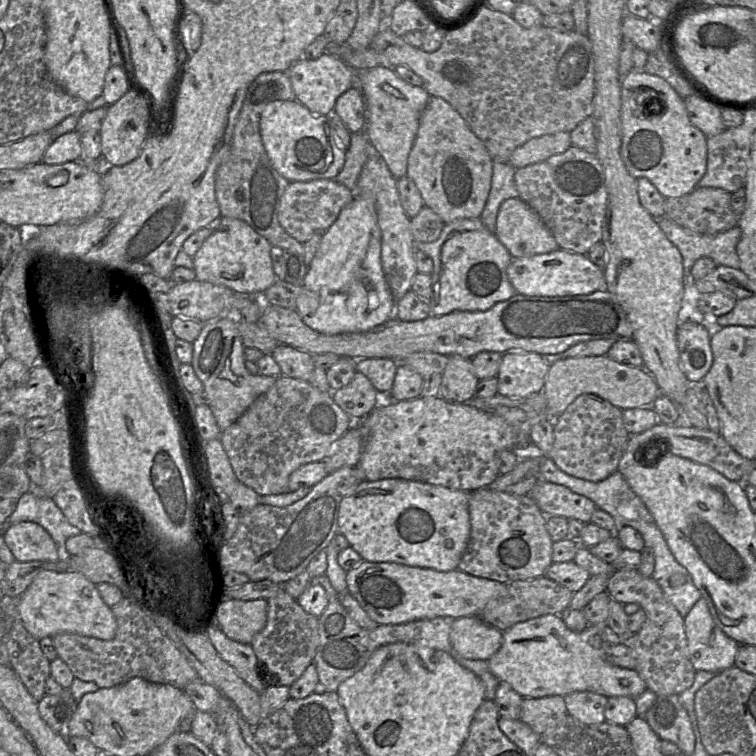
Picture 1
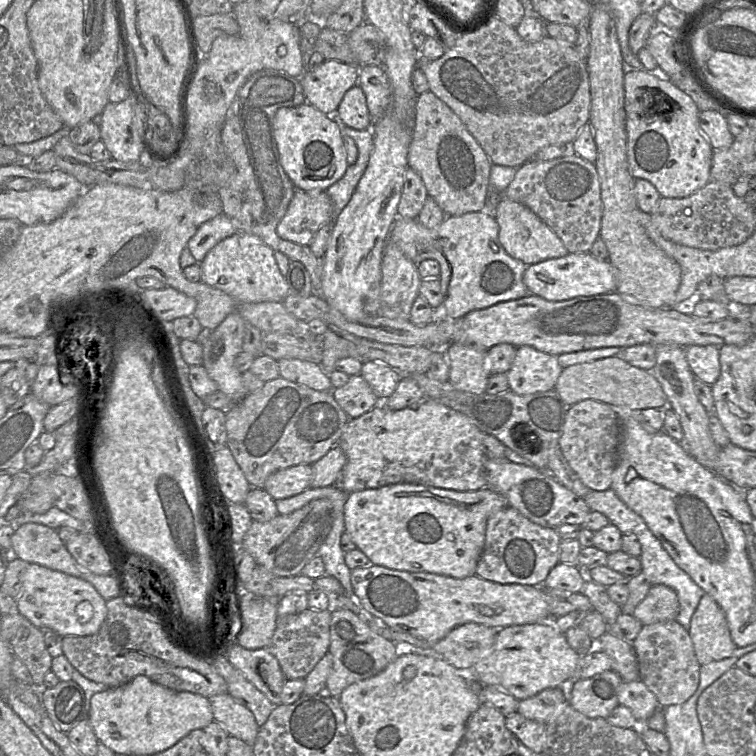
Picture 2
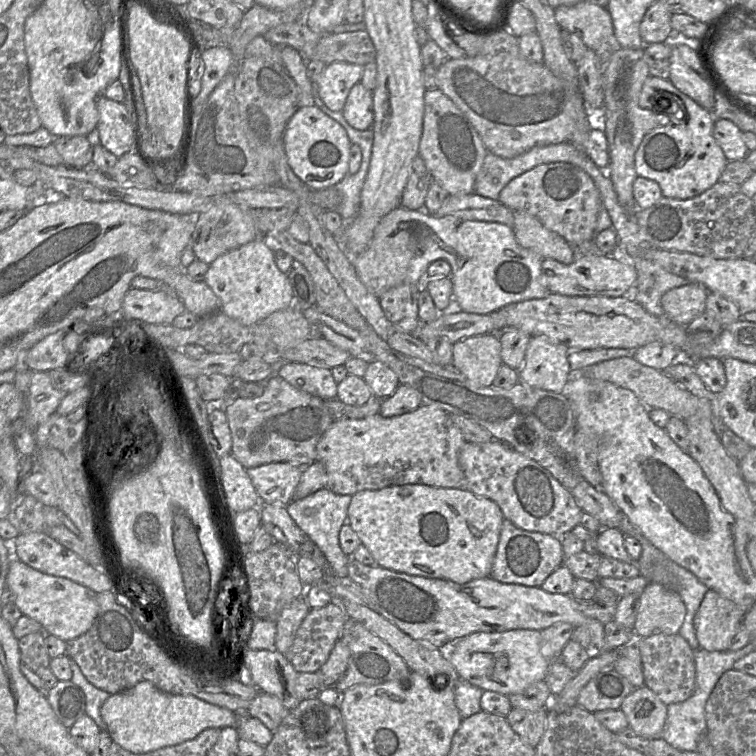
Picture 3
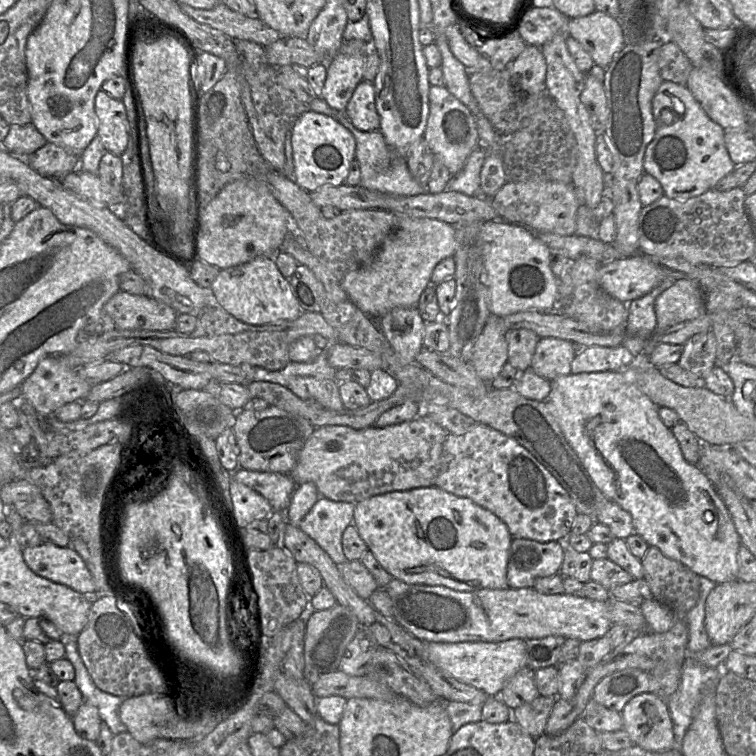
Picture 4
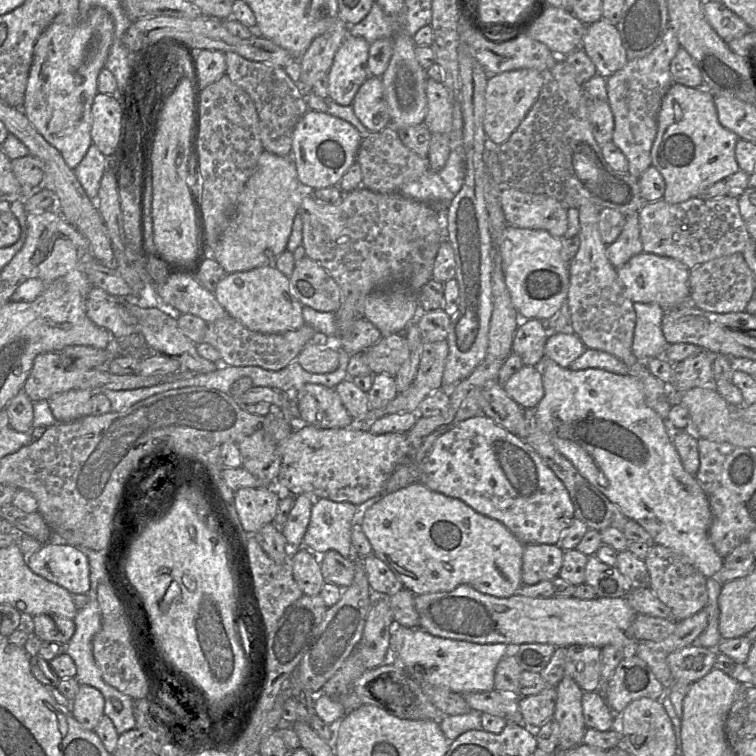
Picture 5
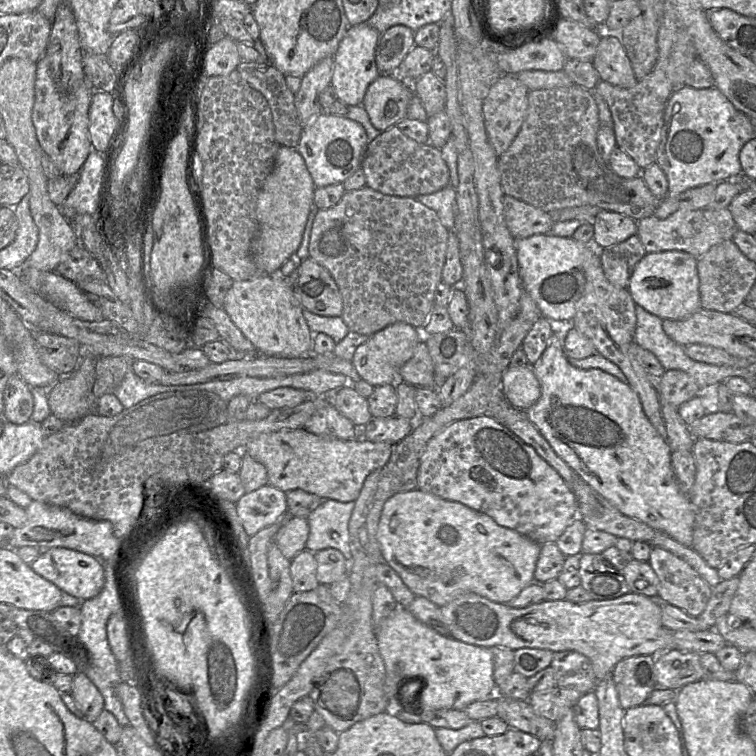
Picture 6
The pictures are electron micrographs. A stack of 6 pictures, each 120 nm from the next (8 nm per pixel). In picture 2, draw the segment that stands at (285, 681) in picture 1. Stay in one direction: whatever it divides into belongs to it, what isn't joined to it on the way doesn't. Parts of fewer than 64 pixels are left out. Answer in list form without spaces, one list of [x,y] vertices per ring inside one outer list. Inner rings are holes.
[[[307,608],[297,614],[277,616],[275,632],[265,649],[277,658],[287,679],[305,678],[328,652],[330,622],[329,610],[316,611]]]

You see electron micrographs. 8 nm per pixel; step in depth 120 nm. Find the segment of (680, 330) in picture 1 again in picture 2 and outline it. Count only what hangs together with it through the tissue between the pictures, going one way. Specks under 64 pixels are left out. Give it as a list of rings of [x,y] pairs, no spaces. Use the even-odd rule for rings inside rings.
[[[690,345],[684,348],[684,353],[694,376],[712,386],[720,375],[719,347]]]

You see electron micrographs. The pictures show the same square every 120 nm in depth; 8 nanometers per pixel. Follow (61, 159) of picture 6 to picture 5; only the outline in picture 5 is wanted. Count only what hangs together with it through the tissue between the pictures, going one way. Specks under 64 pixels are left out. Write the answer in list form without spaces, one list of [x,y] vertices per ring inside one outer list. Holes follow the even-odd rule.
[[[92,8],[85,19],[75,25],[62,22],[58,14],[42,32],[33,49],[25,101],[22,111],[43,138],[63,156],[66,164],[75,169],[86,155],[92,144],[92,104],[98,93],[98,75],[105,67],[114,34],[114,21],[104,8]]]

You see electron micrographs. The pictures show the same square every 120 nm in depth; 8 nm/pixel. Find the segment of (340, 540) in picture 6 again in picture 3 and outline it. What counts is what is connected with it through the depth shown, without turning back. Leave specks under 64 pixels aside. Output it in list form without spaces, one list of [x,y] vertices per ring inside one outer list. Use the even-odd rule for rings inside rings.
[[[322,488],[303,499],[292,500],[286,510],[296,525],[314,542],[329,562],[336,576],[348,577],[348,565],[352,556],[344,554],[339,543],[341,527],[347,523],[351,495],[340,495]]]

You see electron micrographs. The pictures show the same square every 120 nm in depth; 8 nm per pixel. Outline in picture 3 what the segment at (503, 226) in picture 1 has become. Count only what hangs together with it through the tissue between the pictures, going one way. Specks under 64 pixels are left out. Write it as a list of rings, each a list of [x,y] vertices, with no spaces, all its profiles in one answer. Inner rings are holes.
[[[513,211],[512,230],[521,247],[533,251],[542,259],[553,259],[562,264],[575,260],[572,245],[526,212]]]

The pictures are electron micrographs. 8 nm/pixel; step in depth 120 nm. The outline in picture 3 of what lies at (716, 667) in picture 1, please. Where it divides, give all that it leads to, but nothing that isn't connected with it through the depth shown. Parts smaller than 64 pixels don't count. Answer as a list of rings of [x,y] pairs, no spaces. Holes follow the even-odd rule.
[[[708,589],[694,617],[699,648],[707,651],[726,651],[746,611],[714,590]]]

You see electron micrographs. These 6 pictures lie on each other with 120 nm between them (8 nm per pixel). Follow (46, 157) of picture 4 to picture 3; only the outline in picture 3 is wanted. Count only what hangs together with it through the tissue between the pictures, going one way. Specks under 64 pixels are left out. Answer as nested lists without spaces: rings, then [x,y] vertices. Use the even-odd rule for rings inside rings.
[[[87,136],[57,137],[53,142],[65,165],[73,168],[90,167],[94,146]]]

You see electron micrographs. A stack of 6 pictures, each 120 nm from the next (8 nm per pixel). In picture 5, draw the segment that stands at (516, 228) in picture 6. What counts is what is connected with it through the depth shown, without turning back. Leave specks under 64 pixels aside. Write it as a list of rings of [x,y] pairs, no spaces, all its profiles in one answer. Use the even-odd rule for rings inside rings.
[[[502,188],[500,203],[508,225],[544,230],[559,239],[564,237],[568,228],[568,209],[556,199],[514,188]]]

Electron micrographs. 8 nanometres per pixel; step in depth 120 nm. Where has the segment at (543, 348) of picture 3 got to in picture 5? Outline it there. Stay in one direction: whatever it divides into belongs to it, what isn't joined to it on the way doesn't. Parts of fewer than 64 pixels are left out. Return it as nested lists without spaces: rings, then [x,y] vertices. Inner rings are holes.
[[[560,332],[547,338],[544,345],[544,356],[567,368],[578,358],[586,347],[574,332]]]

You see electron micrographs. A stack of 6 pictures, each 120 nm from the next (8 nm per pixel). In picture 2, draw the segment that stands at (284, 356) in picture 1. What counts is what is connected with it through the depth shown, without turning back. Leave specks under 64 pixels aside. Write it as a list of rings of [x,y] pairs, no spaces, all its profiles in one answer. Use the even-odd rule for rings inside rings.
[[[284,358],[277,363],[280,377],[288,381],[305,385],[316,391],[332,392],[334,389],[329,375],[315,362]]]

